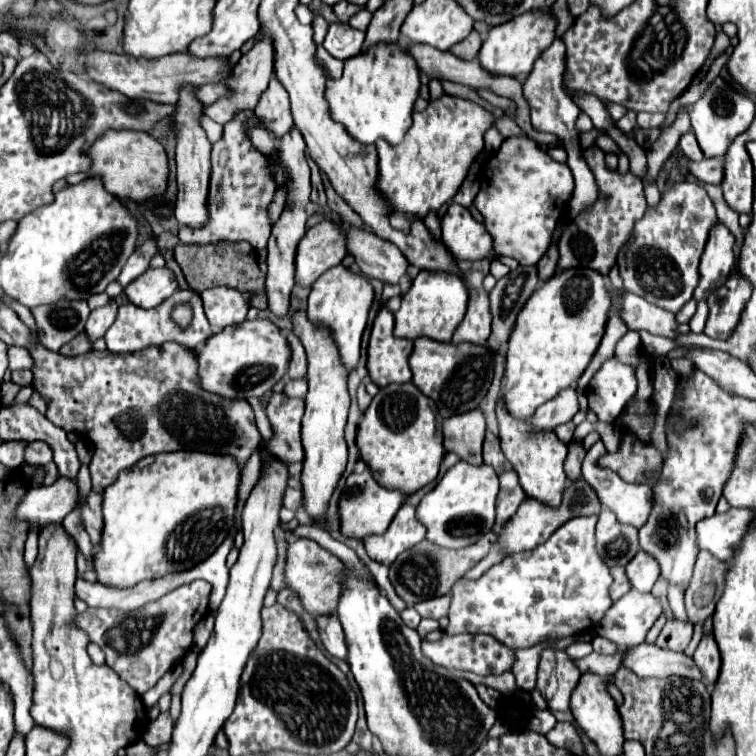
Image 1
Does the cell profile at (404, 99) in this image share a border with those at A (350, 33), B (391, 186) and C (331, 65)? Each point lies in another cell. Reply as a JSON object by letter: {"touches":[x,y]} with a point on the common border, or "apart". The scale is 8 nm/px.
{"A":{"touches":[353,56]},"B":{"touches":[401,138]},"C":{"touches":[342,72]}}

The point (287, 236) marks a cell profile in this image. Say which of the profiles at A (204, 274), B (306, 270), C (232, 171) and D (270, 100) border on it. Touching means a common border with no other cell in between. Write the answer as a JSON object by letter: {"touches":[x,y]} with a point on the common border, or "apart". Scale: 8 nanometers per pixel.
{"A":{"touches":[265,292]},"B":{"touches":[294,256]},"C":{"touches":[269,237]},"D":{"touches":[286,133]}}

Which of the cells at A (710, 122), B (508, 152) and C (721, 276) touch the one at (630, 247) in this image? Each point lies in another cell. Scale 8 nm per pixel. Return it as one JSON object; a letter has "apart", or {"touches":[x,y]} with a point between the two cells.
{"A":"apart","B":"apart","C":{"touches":[700,259]}}

